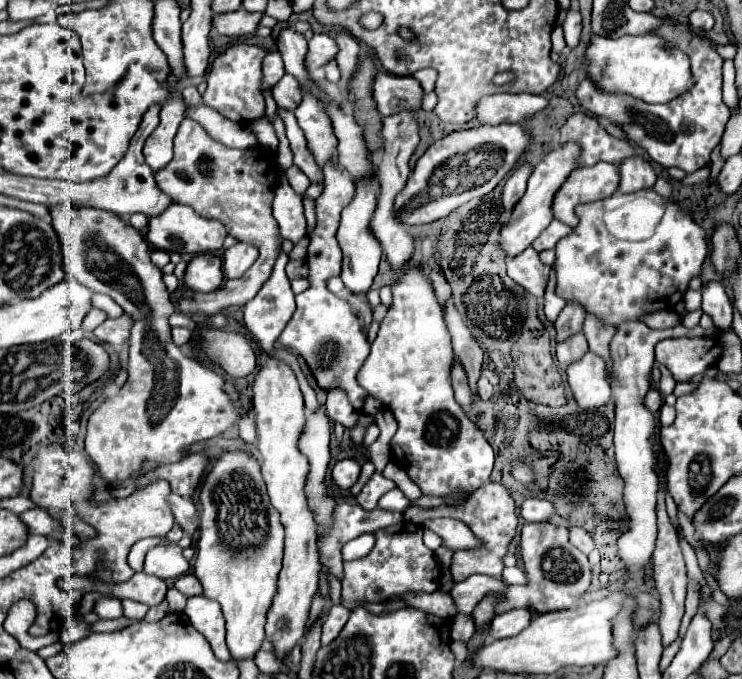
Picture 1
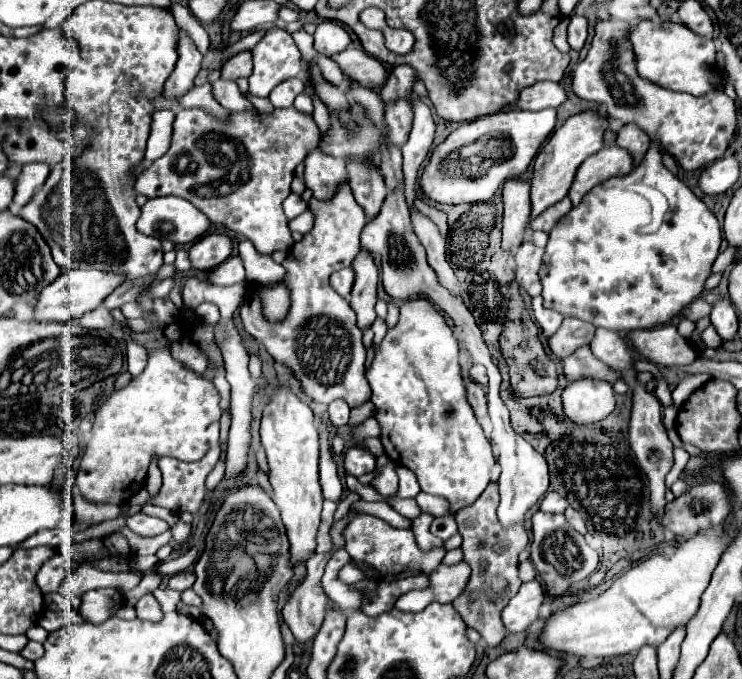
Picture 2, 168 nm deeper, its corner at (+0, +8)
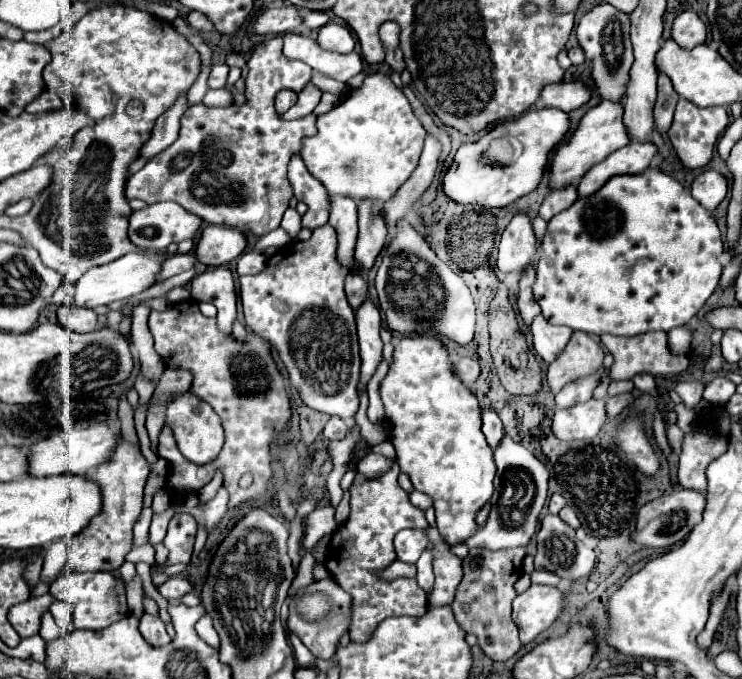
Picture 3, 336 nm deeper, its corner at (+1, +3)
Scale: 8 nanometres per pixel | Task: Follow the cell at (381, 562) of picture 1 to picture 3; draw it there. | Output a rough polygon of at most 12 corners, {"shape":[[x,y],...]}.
{"shape":[[421,529],[395,537],[397,559],[417,563],[429,539]]}

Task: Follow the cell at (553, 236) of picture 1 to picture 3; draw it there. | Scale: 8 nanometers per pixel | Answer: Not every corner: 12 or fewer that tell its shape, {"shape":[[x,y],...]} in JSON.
{"shape":[[575,185],[547,193],[539,215],[549,221],[577,201]]}

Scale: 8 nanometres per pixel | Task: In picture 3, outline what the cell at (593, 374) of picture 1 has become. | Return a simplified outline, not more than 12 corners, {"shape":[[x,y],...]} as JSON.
{"shape":[[605,401],[557,411],[561,441],[591,441],[605,423]]}

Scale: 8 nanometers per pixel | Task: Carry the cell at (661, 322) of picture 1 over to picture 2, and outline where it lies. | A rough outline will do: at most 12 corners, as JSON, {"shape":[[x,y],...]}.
{"shape":[[696,298],[676,318],[700,320],[710,314],[710,304]]}

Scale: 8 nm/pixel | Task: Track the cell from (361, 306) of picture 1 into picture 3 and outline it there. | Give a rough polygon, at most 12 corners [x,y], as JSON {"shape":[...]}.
{"shape":[[367,390],[359,395],[355,415],[361,440],[373,447],[387,439],[381,425],[367,417]]}

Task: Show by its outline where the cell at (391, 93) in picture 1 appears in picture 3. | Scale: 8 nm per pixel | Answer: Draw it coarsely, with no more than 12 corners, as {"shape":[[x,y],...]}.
{"shape":[[297,33],[283,36],[283,55],[341,83],[363,69],[355,51],[321,49]]}

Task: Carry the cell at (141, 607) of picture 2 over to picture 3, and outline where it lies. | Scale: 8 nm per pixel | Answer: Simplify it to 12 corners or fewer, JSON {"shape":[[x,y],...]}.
{"shape":[[141,615],[139,631],[153,647],[171,641],[165,623],[153,615]]}

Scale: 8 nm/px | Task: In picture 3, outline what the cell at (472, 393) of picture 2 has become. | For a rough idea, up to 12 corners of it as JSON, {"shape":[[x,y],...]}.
{"shape":[[483,411],[483,433],[491,447],[505,437],[495,411]]}

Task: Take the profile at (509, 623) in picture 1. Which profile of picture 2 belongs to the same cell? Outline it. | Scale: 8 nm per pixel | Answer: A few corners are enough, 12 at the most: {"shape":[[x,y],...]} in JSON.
{"shape":[[538,580],[520,586],[502,610],[508,632],[524,632],[544,602]]}

